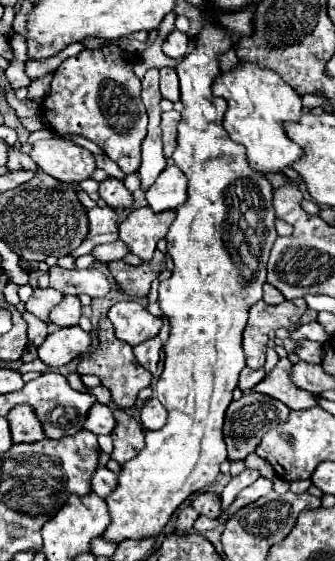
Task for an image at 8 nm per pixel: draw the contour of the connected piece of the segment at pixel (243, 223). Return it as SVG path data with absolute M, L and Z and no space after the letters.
M206 16L206 26L194 40L196 50L188 54L176 68L180 78L180 102L184 104L182 120L178 122L178 148L172 154L176 166L188 178L188 198L180 204L176 220L172 222L166 240L168 254L174 260L172 276L160 282L158 304L162 316L170 322L170 336L164 348L164 372L156 384L156 398L168 410L164 428L146 432L146 446L138 456L122 464L118 474L118 488L106 498L112 522L104 530L106 542L120 544L124 540L156 538L174 510L196 490L212 486L220 474L220 464L226 460L226 444L222 438L224 412L232 402L232 390L238 384L238 374L246 366L242 350L242 330L248 322L248 310L262 298L262 286L266 282L266 264L270 248L276 240L274 208L270 182L254 172L246 160L246 152L240 144L230 140L222 128L226 102L212 96L212 80L220 74L218 54L232 48L228 34Z

